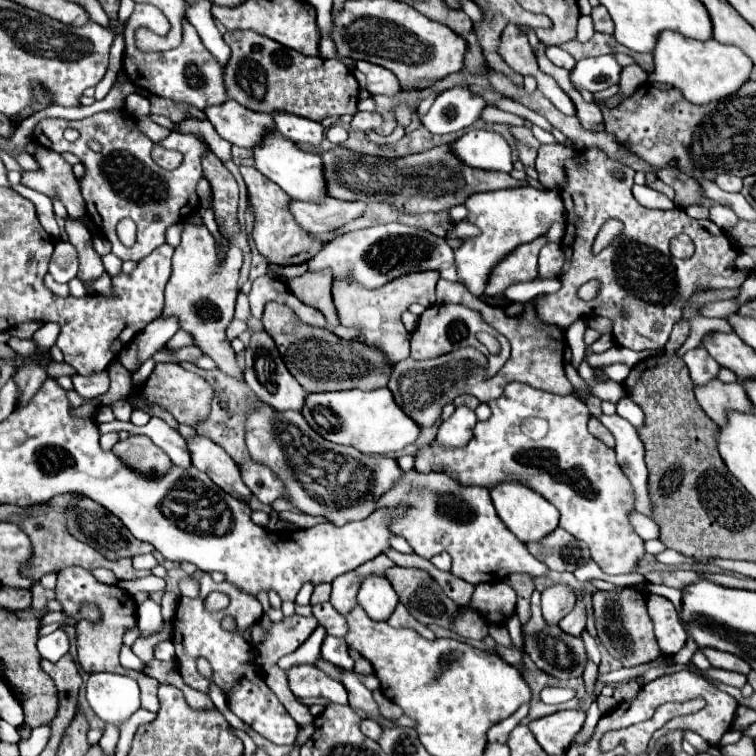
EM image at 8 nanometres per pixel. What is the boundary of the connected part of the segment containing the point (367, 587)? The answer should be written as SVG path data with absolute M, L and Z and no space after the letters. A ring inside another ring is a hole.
M371 575L371 579L361 585L357 603L373 621L387 621L395 611L399 597L383 575Z

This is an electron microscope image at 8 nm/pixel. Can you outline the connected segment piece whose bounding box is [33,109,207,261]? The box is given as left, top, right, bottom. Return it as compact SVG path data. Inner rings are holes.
M117 109L97 113L97 115L81 119L81 121L43 119L35 125L33 139L39 145L51 147L59 154L75 153L81 159L81 163L85 167L85 175L77 183L79 183L79 191L85 199L87 215L93 221L93 225L109 239L109 243L113 247L111 253L123 261L145 259L153 249L157 249L159 245L165 243L165 229L171 223L179 223L195 211L195 201L199 201L195 187L197 187L199 179L203 177L201 161L207 153L207 145L193 135L181 135L181 133L173 131L169 137L159 141L161 147L179 151L183 155L183 163L173 171L159 167L151 159L151 151L153 151L155 143L137 129L135 119L131 115L121 115L121 111L117 111ZM67 127L77 129L81 133L81 137L73 143L65 141L63 131ZM89 141L101 143L101 151L95 153L89 147ZM125 217L133 219L137 225L137 243L133 247L121 245L121 241L117 239L117 233L115 233L117 223Z

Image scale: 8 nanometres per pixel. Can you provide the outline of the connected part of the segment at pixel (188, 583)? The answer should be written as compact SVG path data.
M193 577L183 579L183 581L179 583L179 587L181 587L181 595L185 595L185 597L195 597L195 595L199 595L199 583L197 583Z

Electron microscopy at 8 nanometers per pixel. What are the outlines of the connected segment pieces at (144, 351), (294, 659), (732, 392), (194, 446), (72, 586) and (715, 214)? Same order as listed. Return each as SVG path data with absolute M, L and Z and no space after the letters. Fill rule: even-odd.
M157 317L153 319L139 335L135 335L135 343L139 345L139 363L149 359L155 351L165 347L165 343L179 331L179 319L175 317Z
M319 625L295 653L291 653L291 655L279 659L277 665L279 665L281 669L285 669L285 671L287 671L289 667L293 667L293 665L303 665L303 663L313 665L313 663L320 658L321 643L323 643L325 635L327 635L326 630L323 626Z
M713 379L711 383L703 387L695 387L695 397L703 411L717 423L727 423L729 411L739 413L755 413L755 407L751 407L751 399L747 399L747 393L743 385L737 383L721 383L719 379Z
M207 437L189 439L187 445L189 445L189 451L191 451L193 465L195 465L199 471L205 471L205 473L211 477L211 481L213 481L215 485L219 485L219 487L221 487L225 493L229 493L231 497L241 499L241 501L245 501L245 503L249 501L251 491L249 491L249 487L243 483L237 463L235 463L219 445L215 445L215 443L213 443L211 439L207 439Z
M67 567L67 569L59 571L55 593L57 593L57 601L63 607L63 613L77 619L77 623L75 623L75 643L77 643L77 659L79 659L81 667L87 673L109 671L109 673L121 673L121 675L127 675L127 677L135 677L135 681L139 683L139 689L141 689L141 707L147 709L147 711L157 711L159 709L159 701L157 701L159 681L145 675L145 673L125 669L119 663L119 649L123 647L123 635L137 625L137 605L135 605L133 595L125 593L117 585L99 583L91 575L91 571L87 571L83 567ZM85 603L91 603L101 611L99 621L79 619L79 611Z
M716 205L712 207L710 209L709 219L723 230L735 226L739 221L733 210L725 205Z

